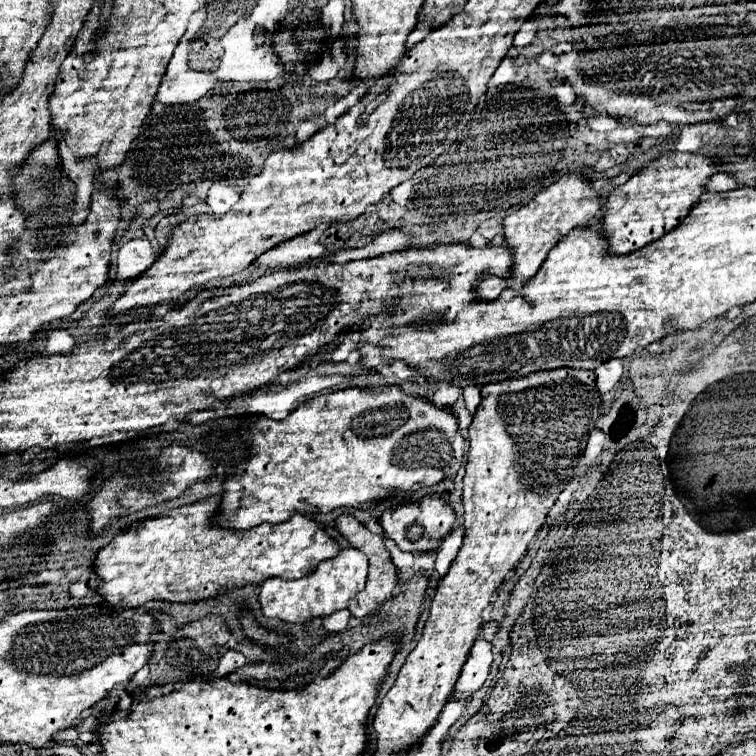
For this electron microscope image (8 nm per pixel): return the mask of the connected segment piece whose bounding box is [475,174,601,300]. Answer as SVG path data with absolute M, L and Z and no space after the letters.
M565 174L563 178L541 190L529 204L505 216L503 236L505 236L505 246L511 250L511 258L513 258L509 278L499 278L493 274L485 276L475 290L477 298L495 300L505 288L521 288L529 278L535 276L549 250L563 236L567 236L573 228L591 226L591 222L601 216L599 212L601 212L601 202L581 174Z

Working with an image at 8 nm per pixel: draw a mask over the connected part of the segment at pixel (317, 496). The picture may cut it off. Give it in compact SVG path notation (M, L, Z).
M387 386L387 390L383 388L345 388L345 390L337 390L337 392L329 392L329 394L321 394L317 398L313 398L311 402L299 404L295 408L295 412L291 412L285 420L271 420L271 418L259 418L249 432L245 434L245 440L251 446L251 454L247 458L247 462L241 462L233 474L225 480L223 486L223 500L219 506L219 516L217 516L217 524L225 526L225 528L233 528L233 530L247 530L253 526L259 526L261 522L269 522L269 524L279 524L285 522L287 518L291 518L295 512L303 512L303 502L307 502L309 506L313 506L319 512L331 512L335 508L343 508L343 506L353 506L359 510L365 510L365 506L381 502L383 498L391 496L393 492L417 492L423 488L431 488L435 484L439 484L445 478L453 478L457 474L457 470L463 464L463 436L459 434L459 426L457 426L457 418L451 412L445 412L443 408L433 406L433 402L421 398L421 396L411 396L405 394L399 386Z

